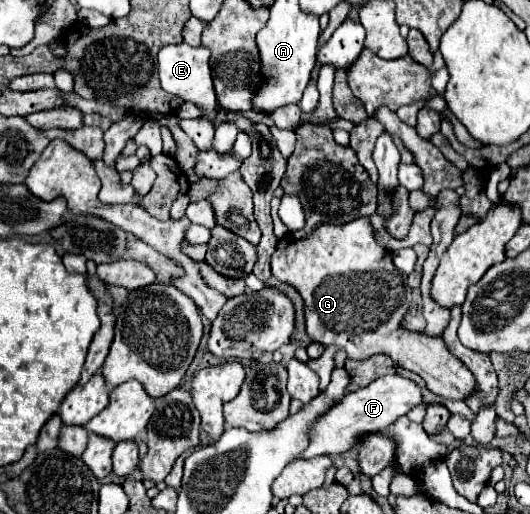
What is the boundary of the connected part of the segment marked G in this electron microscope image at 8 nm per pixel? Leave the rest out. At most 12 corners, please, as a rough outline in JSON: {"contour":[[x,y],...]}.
{"contour":[[369,217],[289,231],[271,257],[307,333],[465,401],[441,337],[403,327],[407,275]]}

